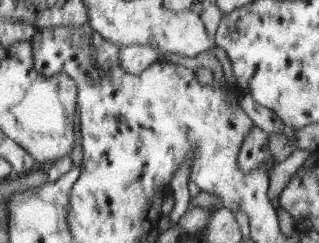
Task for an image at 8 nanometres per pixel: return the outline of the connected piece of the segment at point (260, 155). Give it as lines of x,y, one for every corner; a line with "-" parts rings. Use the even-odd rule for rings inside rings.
255,126
245,137
238,155
239,169
243,169
246,174
252,172
253,168
265,164
265,169
273,170
274,160
268,148
268,133

